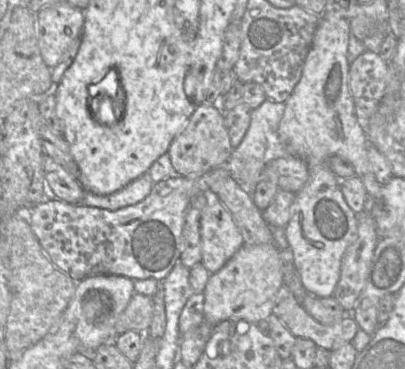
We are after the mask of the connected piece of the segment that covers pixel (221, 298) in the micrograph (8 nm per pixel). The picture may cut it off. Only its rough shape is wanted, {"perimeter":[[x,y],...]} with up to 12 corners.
{"perimeter":[[244,244],[204,289],[204,320],[267,321],[283,286],[275,244]]}

